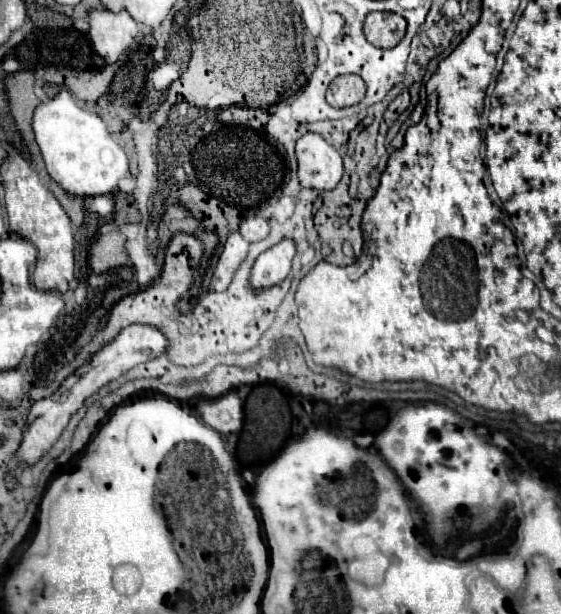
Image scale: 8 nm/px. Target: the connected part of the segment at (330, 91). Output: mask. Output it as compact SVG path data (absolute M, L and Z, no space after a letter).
M355 74L337 76L327 88L327 104L333 108L349 108L365 98L365 82Z

